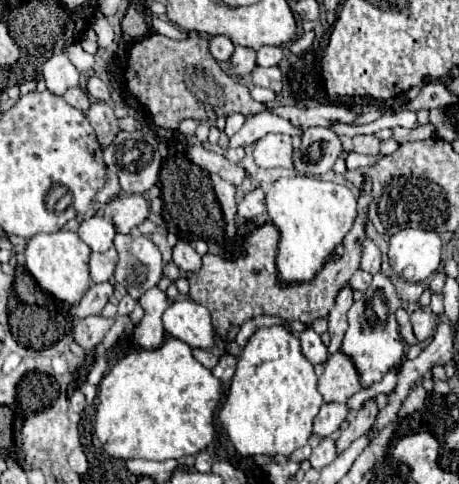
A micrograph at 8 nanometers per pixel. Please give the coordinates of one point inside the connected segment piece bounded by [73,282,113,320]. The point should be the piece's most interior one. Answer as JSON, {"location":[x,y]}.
{"location":[94,301]}

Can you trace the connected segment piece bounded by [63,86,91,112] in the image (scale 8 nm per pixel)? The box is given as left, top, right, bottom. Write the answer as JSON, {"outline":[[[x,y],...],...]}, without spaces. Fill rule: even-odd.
{"outline":[[[79,86],[69,88],[69,90],[63,94],[63,98],[67,100],[67,104],[71,104],[71,106],[75,106],[75,108],[81,108],[83,112],[87,112],[87,108],[89,108],[89,104],[91,104],[87,92],[83,92]]]}

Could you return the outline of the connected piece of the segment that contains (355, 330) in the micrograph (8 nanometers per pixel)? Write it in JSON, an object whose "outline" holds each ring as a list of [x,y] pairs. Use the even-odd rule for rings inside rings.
{"outline":[[[377,272],[373,276],[371,286],[363,294],[361,300],[357,300],[349,310],[349,330],[343,340],[343,352],[351,356],[353,364],[357,364],[357,370],[361,372],[361,384],[363,388],[369,388],[373,382],[379,382],[385,372],[391,368],[399,368],[405,356],[403,340],[399,336],[399,324],[395,318],[395,312],[403,308],[403,300],[393,286],[391,278]]]}

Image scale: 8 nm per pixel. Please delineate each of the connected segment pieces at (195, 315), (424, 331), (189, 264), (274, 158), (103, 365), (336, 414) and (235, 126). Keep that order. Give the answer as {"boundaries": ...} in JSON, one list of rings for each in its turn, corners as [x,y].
{"boundaries":[[[[179,298],[163,314],[165,332],[195,348],[213,346],[213,326],[209,310],[193,300]]],[[[417,308],[411,314],[411,322],[413,322],[413,332],[415,332],[415,336],[417,336],[419,342],[429,340],[433,336],[435,328],[437,328],[435,316],[429,310],[423,310],[423,308]]],[[[179,240],[173,248],[173,262],[181,268],[181,270],[189,270],[189,272],[197,272],[197,268],[201,268],[201,258],[195,252],[195,248],[189,242]]],[[[267,134],[253,144],[255,164],[261,168],[287,168],[291,156],[291,136],[287,134]]],[[[99,354],[99,356],[95,358],[95,364],[93,364],[93,368],[91,368],[91,372],[89,372],[89,376],[87,376],[87,382],[89,382],[89,384],[93,384],[93,386],[97,386],[97,384],[101,382],[101,378],[103,378],[105,370],[107,370],[107,358]]],[[[339,402],[323,404],[319,414],[317,414],[317,418],[315,418],[315,422],[313,422],[313,432],[323,436],[323,438],[335,436],[335,432],[343,424],[347,412],[349,412],[347,404],[339,404]]],[[[233,114],[233,116],[229,116],[229,118],[227,118],[227,126],[225,126],[227,138],[231,138],[233,134],[237,134],[237,132],[241,130],[243,122],[245,122],[245,116],[243,116],[243,114]]]]}

